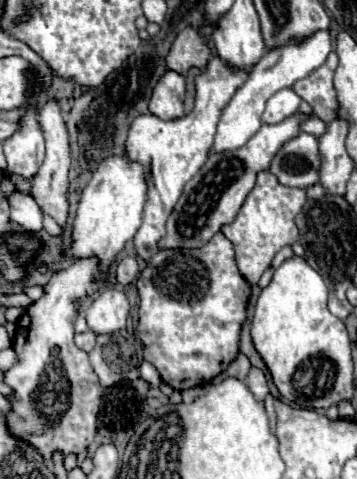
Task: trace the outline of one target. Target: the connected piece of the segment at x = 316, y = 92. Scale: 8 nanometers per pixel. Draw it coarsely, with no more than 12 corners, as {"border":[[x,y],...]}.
{"border":[[332,52],[316,70],[316,82],[296,82],[294,92],[324,122],[336,118]]}

